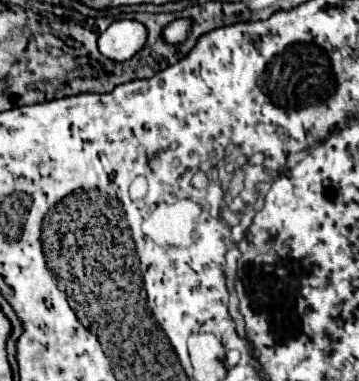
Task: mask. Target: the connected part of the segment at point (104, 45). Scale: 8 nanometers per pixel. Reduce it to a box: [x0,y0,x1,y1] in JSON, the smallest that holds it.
[99,19,147,59]

